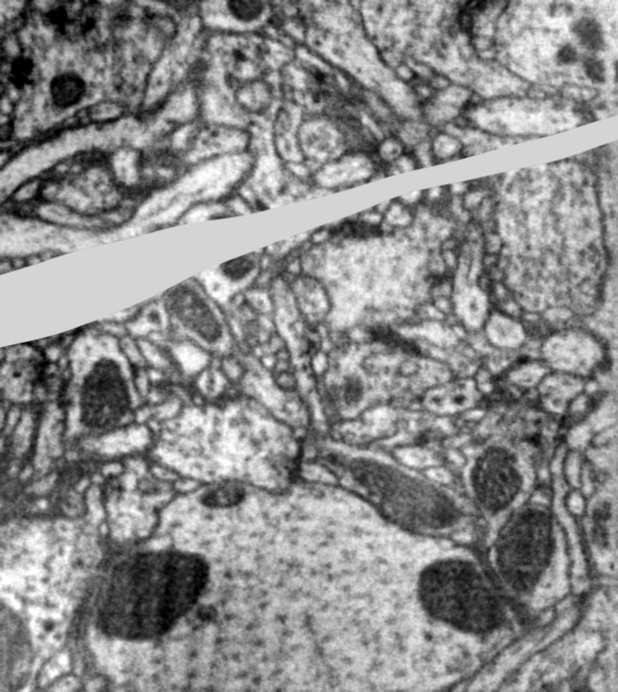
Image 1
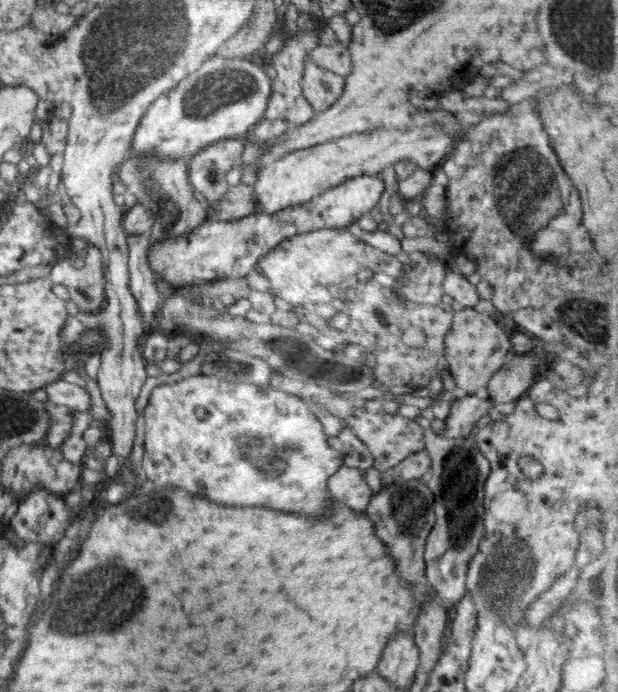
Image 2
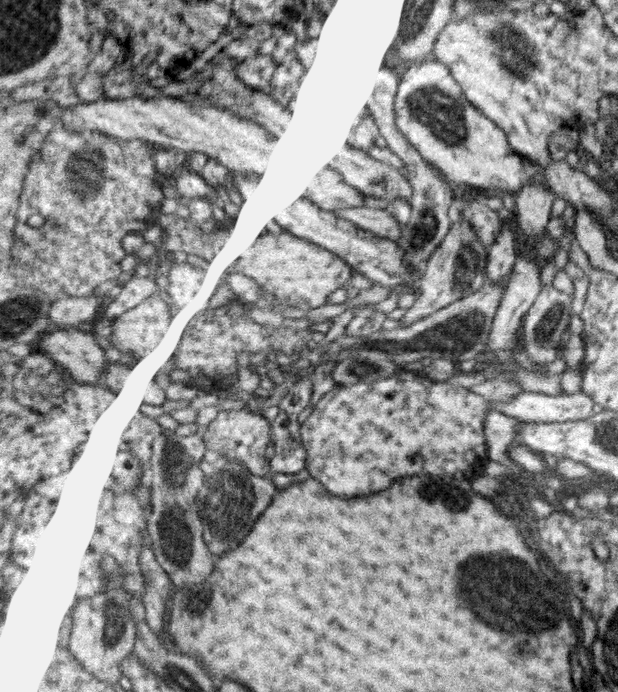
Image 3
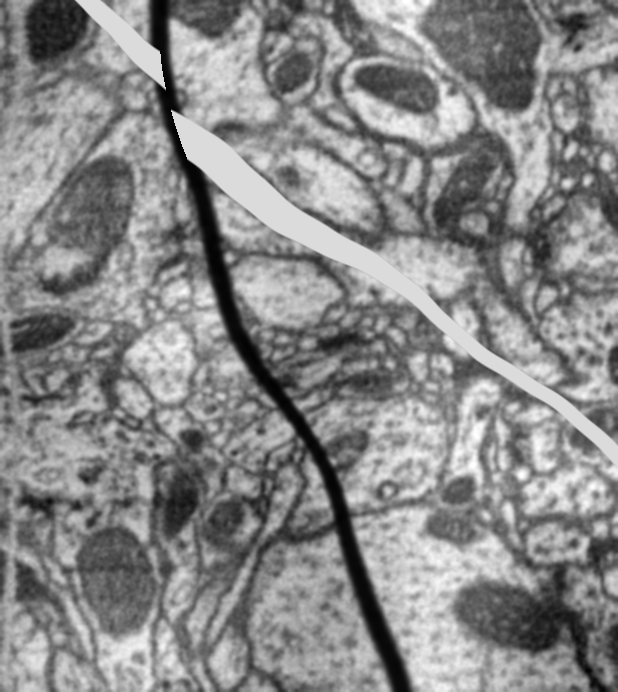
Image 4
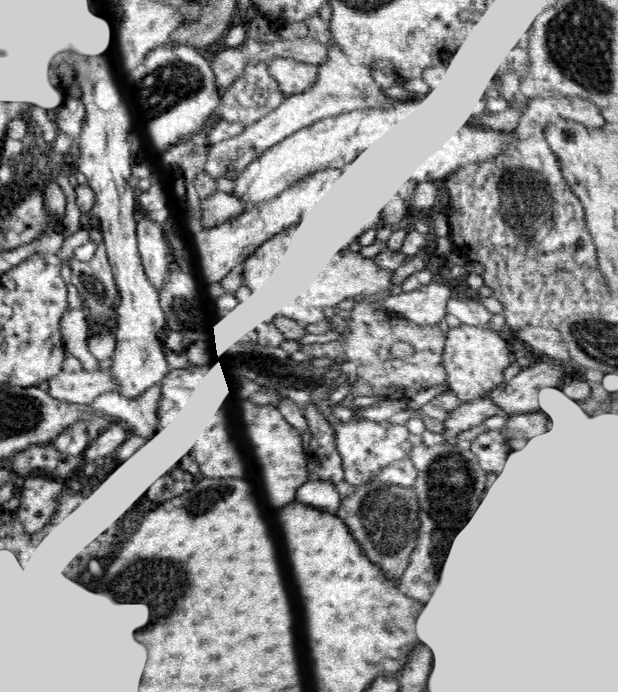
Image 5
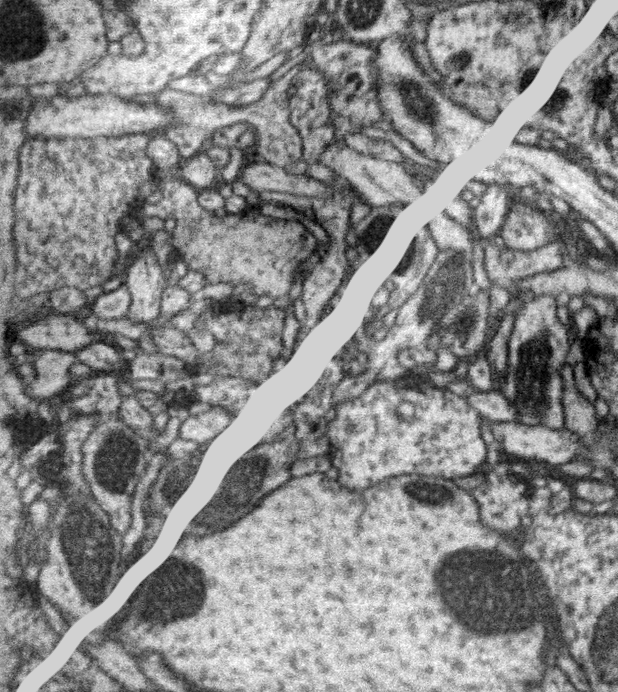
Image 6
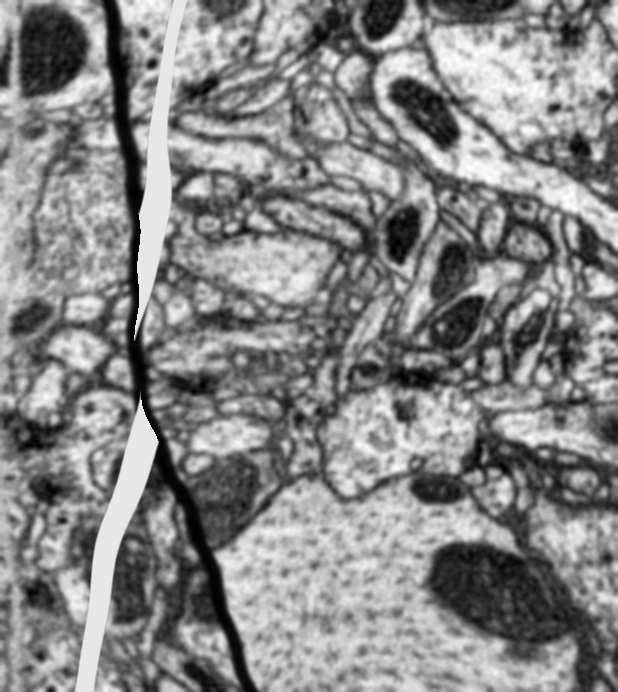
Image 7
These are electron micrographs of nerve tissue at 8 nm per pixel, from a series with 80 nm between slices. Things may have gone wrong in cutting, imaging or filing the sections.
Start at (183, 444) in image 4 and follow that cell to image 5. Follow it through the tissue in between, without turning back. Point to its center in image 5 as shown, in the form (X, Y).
(472, 414)

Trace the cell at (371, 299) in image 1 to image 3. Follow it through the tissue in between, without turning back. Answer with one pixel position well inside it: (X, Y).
(296, 272)

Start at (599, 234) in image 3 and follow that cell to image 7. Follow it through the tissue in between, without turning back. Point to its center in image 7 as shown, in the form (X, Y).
(572, 230)

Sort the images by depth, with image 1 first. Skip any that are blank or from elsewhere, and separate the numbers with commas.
1, 6, 7, 3, 5, 2, 4

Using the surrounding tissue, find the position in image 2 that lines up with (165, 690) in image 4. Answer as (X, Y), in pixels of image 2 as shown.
(458, 684)

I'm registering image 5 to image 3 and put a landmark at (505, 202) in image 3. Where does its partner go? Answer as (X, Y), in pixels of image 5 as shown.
(142, 172)

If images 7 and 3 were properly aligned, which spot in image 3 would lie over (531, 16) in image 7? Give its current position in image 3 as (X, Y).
(534, 4)

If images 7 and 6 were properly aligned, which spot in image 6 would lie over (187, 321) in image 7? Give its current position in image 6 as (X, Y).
(183, 304)

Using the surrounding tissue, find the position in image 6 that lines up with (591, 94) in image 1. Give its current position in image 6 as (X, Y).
(10, 91)

